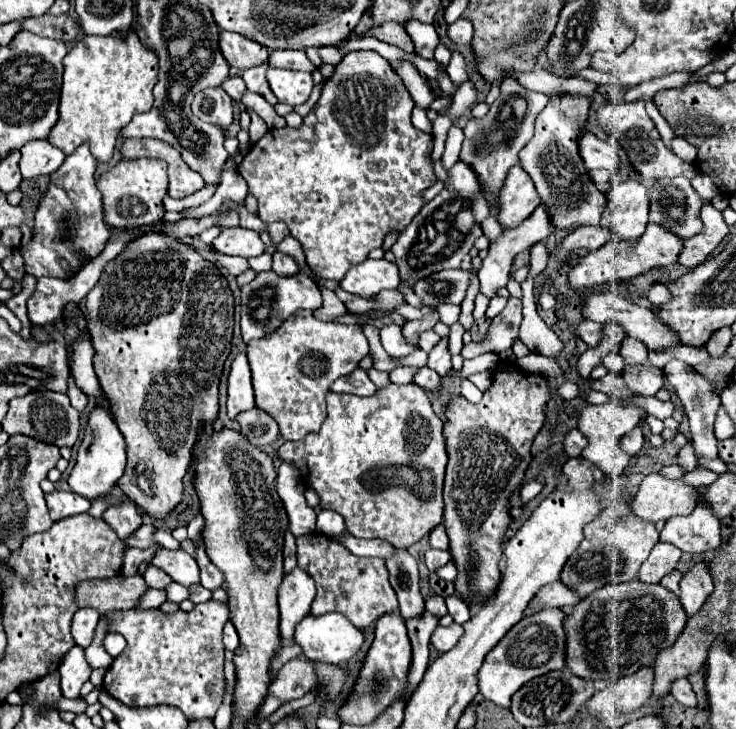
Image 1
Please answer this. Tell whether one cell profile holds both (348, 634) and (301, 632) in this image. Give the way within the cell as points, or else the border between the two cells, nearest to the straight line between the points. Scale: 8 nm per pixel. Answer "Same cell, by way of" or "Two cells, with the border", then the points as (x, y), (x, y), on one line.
Same cell, by way of (325, 634)

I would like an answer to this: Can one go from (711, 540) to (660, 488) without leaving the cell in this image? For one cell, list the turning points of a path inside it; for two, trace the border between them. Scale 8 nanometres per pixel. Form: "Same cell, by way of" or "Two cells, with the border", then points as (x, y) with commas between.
Two cells, with the border (666, 521), (670, 517), (676, 515), (689, 514), (689, 512), (693, 511), (695, 497), (694, 489)

